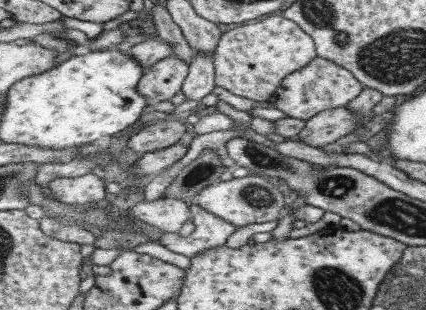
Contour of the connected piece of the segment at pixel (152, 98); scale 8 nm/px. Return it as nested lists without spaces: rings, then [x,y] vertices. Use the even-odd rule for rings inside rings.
[[[172,54],[159,60],[144,72],[136,91],[151,103],[170,100],[181,91],[188,72],[189,64]]]

